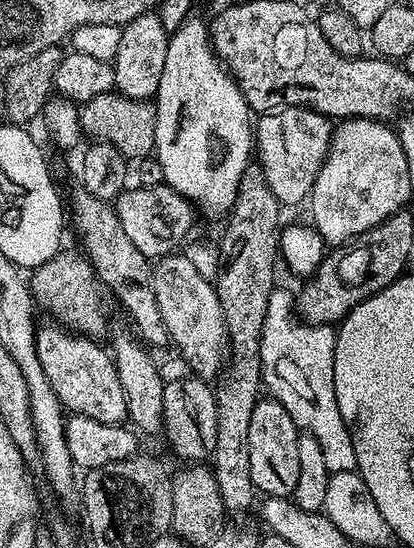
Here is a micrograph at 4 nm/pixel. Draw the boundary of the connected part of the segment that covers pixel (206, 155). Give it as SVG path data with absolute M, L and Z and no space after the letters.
M198 17L186 19L181 29L170 32L165 70L161 72L161 85L153 102L157 117L153 155L161 161L164 184L184 195L200 212L226 216L237 197L241 173L253 159L253 112L236 85L235 78L215 54L208 24L202 23Z

